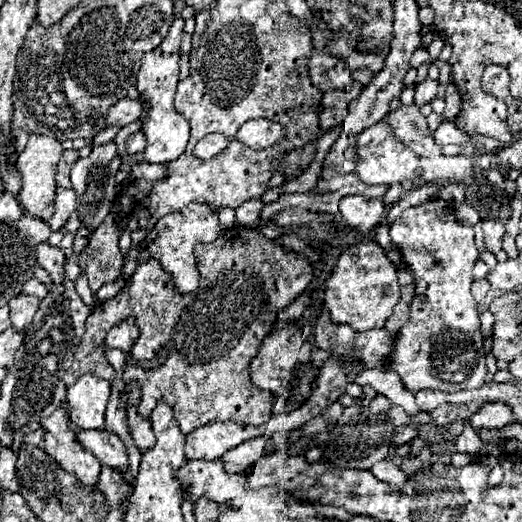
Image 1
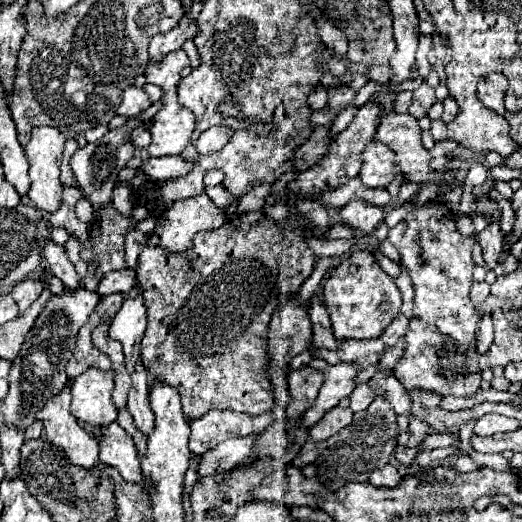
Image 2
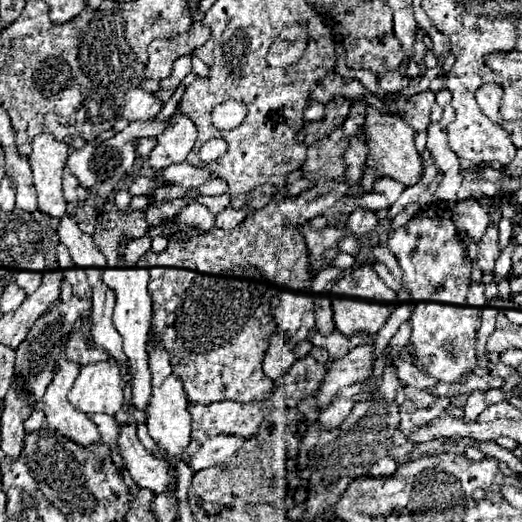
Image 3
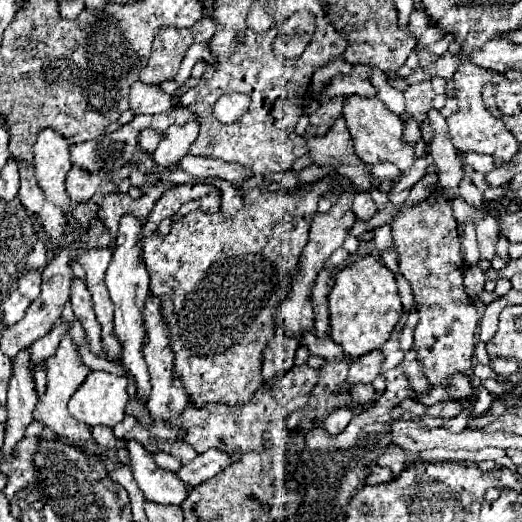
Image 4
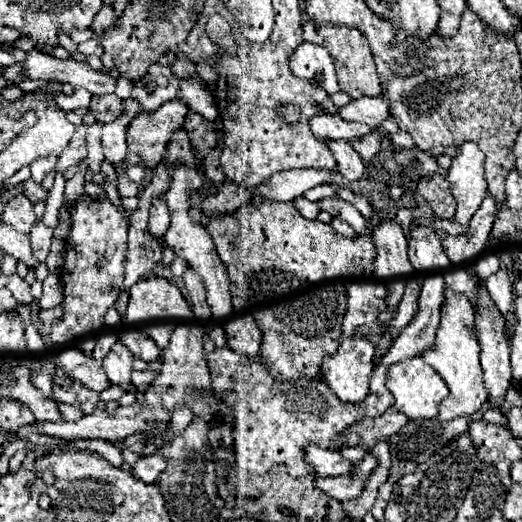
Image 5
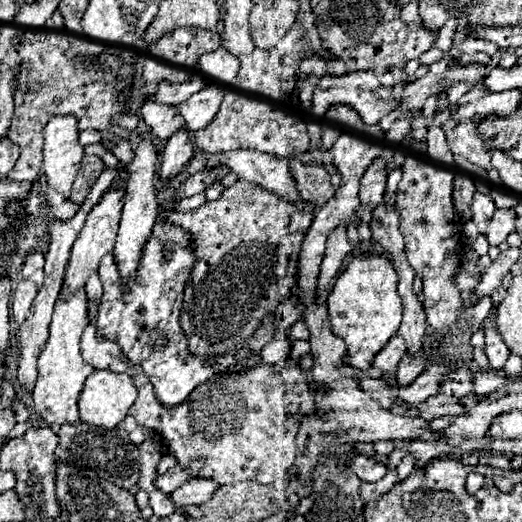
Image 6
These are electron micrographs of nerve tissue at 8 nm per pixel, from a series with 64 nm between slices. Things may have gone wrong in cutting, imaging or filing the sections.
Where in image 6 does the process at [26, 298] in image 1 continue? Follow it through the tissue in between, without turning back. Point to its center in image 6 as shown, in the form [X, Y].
[33, 267]

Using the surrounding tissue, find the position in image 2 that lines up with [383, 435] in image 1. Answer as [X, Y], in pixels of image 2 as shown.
[381, 443]

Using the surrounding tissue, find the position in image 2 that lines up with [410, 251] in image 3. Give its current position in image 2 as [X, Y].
[411, 242]

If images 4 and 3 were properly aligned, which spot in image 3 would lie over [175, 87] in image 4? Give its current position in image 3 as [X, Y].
[175, 93]

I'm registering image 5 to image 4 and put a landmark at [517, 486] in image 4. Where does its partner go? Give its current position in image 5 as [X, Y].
[3, 477]

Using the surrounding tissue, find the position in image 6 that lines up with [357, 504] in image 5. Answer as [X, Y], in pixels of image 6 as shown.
[164, 509]

